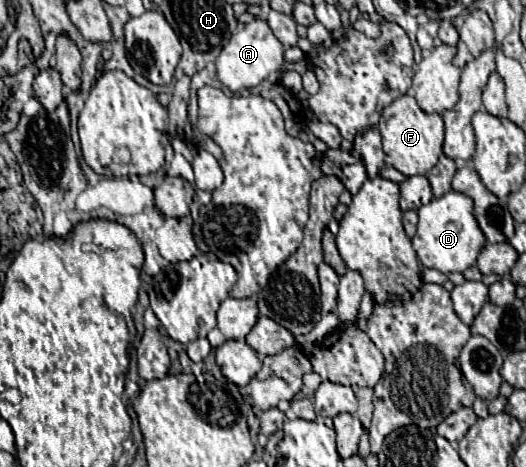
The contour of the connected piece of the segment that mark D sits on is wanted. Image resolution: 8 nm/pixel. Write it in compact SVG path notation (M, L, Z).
M448 191L446 195L432 199L428 205L418 209L418 231L412 239L412 247L418 255L420 265L428 269L436 269L442 273L464 271L476 263L478 253L482 251L486 237L478 227L474 215L474 201L458 191Z

